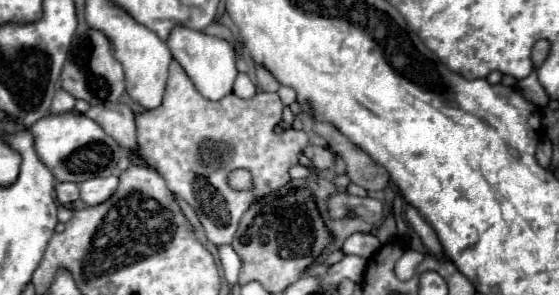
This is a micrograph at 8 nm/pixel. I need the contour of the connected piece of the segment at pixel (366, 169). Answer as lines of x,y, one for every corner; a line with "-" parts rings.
314,122
314,130
328,140
330,148
336,154
340,154
344,158
350,182
362,186
364,190
384,190
386,188
386,184
390,180
386,168
376,164
366,152
362,152
358,146
354,146
332,124

